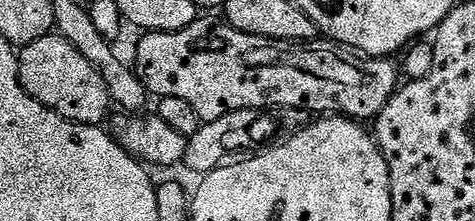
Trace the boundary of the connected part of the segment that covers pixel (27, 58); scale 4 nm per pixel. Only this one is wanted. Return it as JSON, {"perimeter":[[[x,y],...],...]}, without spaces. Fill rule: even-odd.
{"perimeter":[[[50,35],[35,39],[20,50],[17,66],[21,88],[27,91],[27,95],[43,103],[43,107],[55,111],[63,119],[74,121],[76,125],[100,126],[101,120],[110,116],[110,97],[99,72],[64,38]]]}

